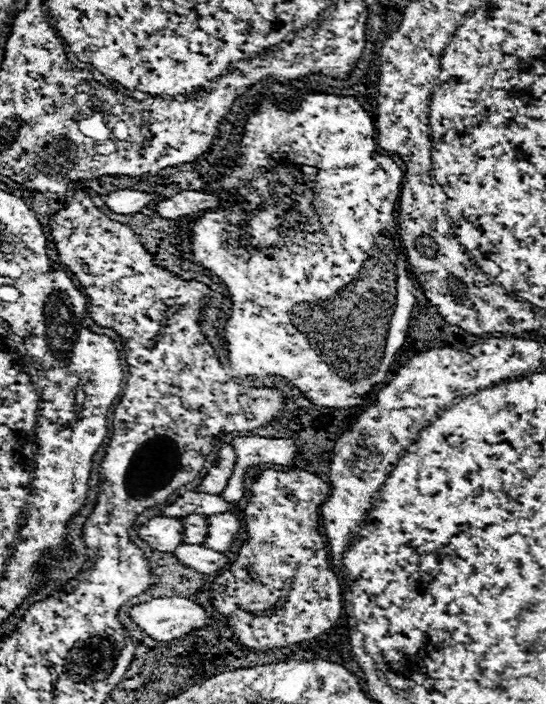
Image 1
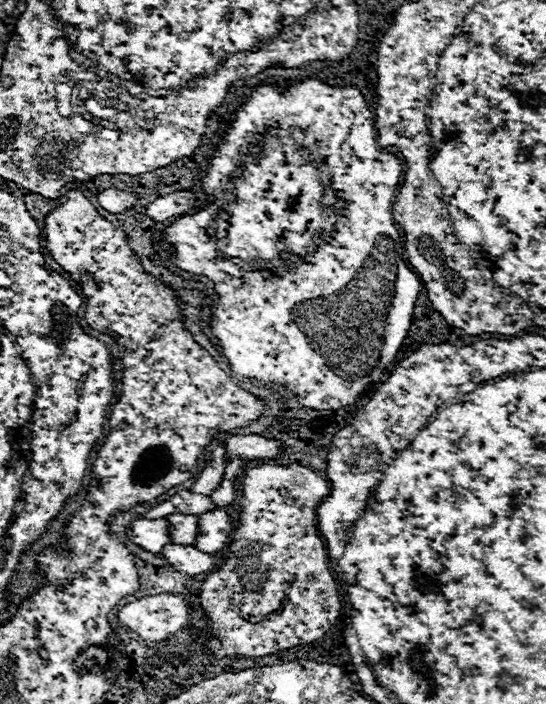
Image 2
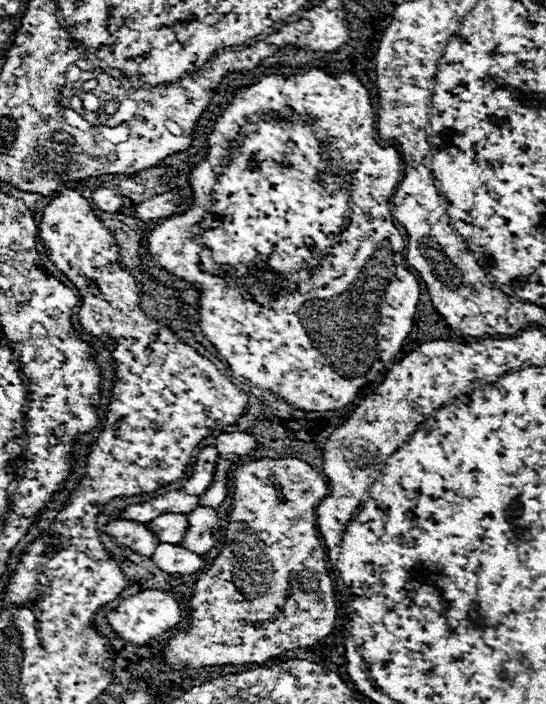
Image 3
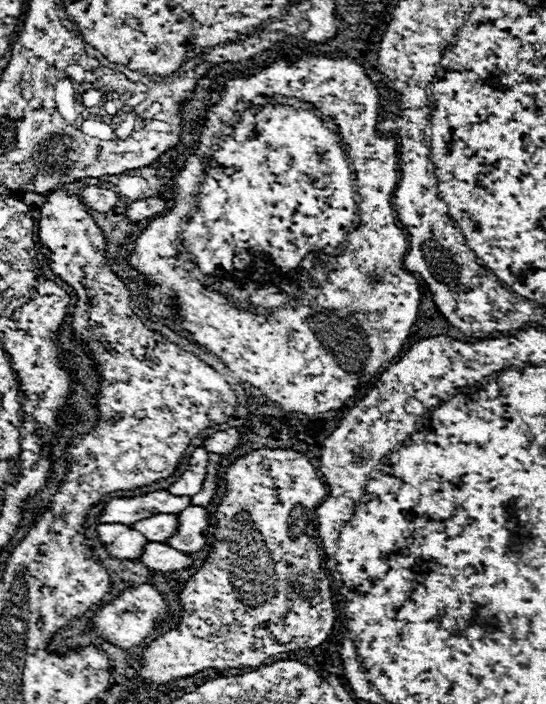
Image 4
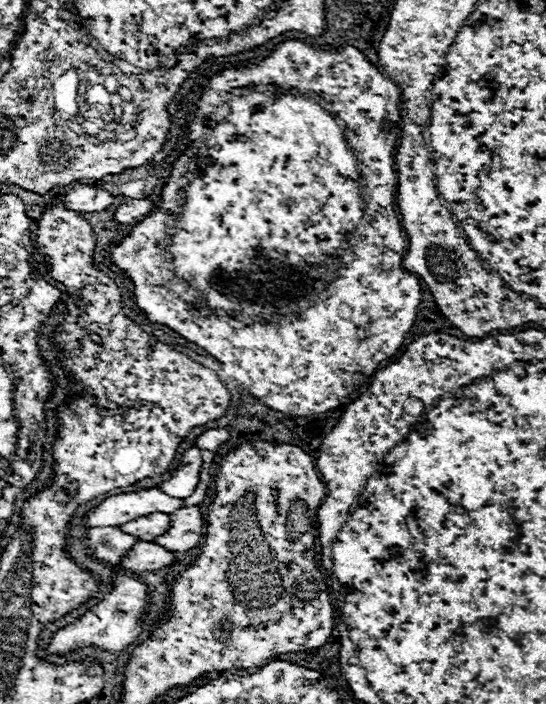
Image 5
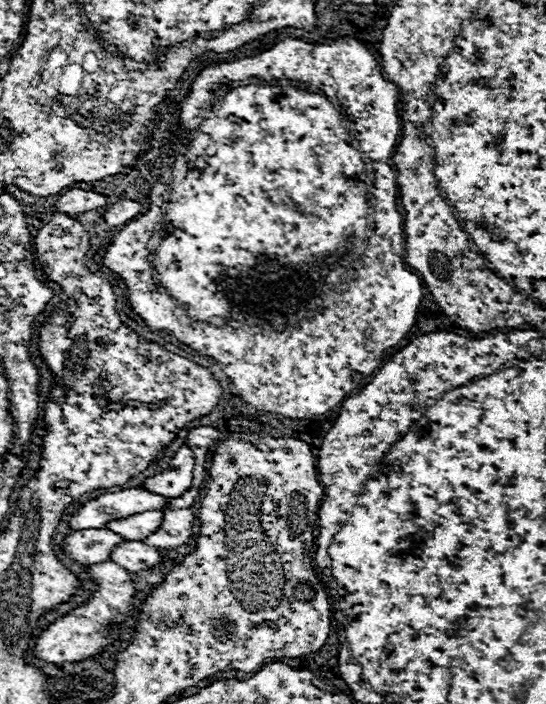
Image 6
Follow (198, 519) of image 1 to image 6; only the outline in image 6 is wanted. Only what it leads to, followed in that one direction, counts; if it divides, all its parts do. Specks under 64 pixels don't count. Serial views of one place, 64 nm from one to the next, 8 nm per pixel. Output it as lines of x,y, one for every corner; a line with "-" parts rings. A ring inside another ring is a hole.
152,510
136,514
134,518
128,516
122,520
112,520
112,524
106,524
104,528
122,536
124,540
140,540
142,536
148,536
148,532
154,532
154,528
158,528
160,522
162,522
162,510

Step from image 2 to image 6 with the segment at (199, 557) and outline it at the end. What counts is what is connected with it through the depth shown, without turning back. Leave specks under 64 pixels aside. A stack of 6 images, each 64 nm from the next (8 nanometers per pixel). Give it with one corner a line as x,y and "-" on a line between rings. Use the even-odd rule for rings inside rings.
124,540
114,546
110,560
128,572
138,572
156,566
160,562
160,552
140,540

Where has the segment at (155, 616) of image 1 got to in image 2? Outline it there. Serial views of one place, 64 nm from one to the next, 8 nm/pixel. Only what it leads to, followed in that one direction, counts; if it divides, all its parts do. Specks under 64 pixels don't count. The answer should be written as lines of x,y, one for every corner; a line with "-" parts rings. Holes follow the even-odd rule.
156,594
156,596
144,596
140,600
134,600
126,604
124,608
118,610
116,620
122,628
128,628
134,632
140,640
150,640
150,642
162,642
168,634
174,634
186,626
190,618
190,608
186,602
176,596
176,594

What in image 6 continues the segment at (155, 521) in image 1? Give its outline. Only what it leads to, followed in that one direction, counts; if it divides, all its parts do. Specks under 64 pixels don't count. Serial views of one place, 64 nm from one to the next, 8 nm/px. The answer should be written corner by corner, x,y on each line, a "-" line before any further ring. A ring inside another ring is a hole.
104,528
70,532
62,540
62,552
76,560
78,564
98,564
106,562
106,556
110,556
110,548
122,540
124,538

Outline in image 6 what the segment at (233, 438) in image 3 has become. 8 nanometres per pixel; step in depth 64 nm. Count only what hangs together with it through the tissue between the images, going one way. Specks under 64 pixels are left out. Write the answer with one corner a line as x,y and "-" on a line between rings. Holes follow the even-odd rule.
196,426
188,430
186,446
188,448
210,448
220,438
220,432
212,426

